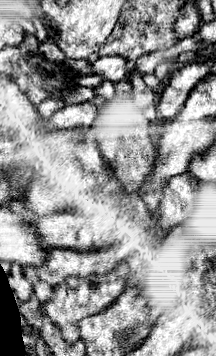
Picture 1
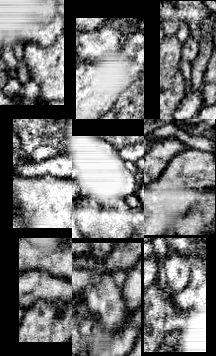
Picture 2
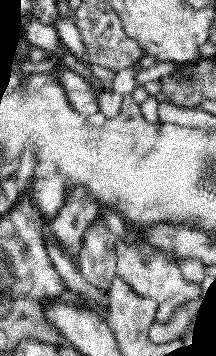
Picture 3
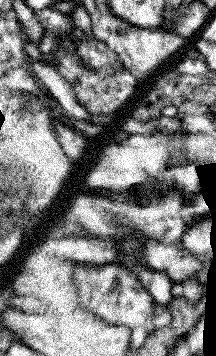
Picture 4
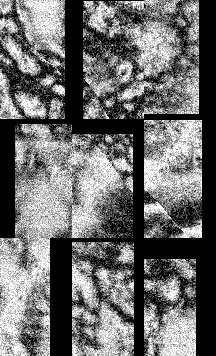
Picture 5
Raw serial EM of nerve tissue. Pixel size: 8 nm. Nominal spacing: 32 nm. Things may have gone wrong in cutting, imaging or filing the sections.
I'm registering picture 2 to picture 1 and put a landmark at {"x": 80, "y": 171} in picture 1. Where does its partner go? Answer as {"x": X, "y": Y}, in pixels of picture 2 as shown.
{"x": 69, "y": 219}

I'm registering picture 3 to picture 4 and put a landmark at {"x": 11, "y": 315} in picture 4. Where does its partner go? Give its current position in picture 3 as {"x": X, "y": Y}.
{"x": 63, "y": 313}

